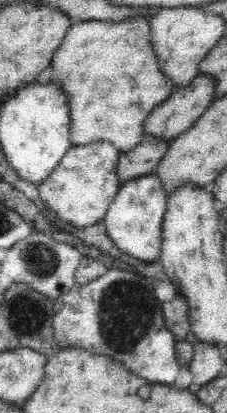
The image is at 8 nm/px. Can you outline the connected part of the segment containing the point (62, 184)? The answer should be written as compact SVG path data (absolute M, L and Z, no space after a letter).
M108 142L70 146L53 172L39 186L39 196L55 219L75 228L87 228L104 218L118 191L117 163L120 152Z

